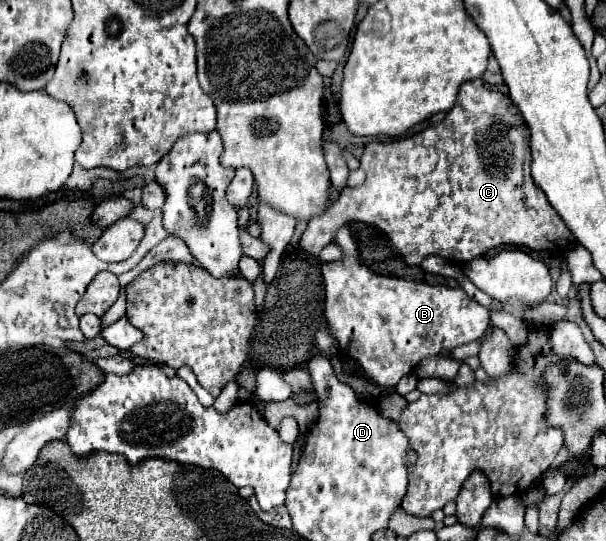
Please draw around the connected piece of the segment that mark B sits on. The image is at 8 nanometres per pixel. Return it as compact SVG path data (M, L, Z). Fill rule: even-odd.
M342 226L336 234L336 244L344 250L344 260L342 262L330 262L330 264L320 264L322 278L324 278L324 292L326 292L326 304L324 304L324 314L328 320L328 326L332 334L338 338L338 344L342 350L348 352L350 358L354 358L366 376L374 380L378 386L392 388L398 384L398 380L420 364L420 360L436 354L448 354L454 346L474 342L482 336L486 326L490 326L490 316L484 306L474 302L472 298L466 296L466 292L456 286L430 286L424 282L416 280L404 280L396 276L380 276L366 268L360 262L356 242L352 238L352 232L348 226Z

